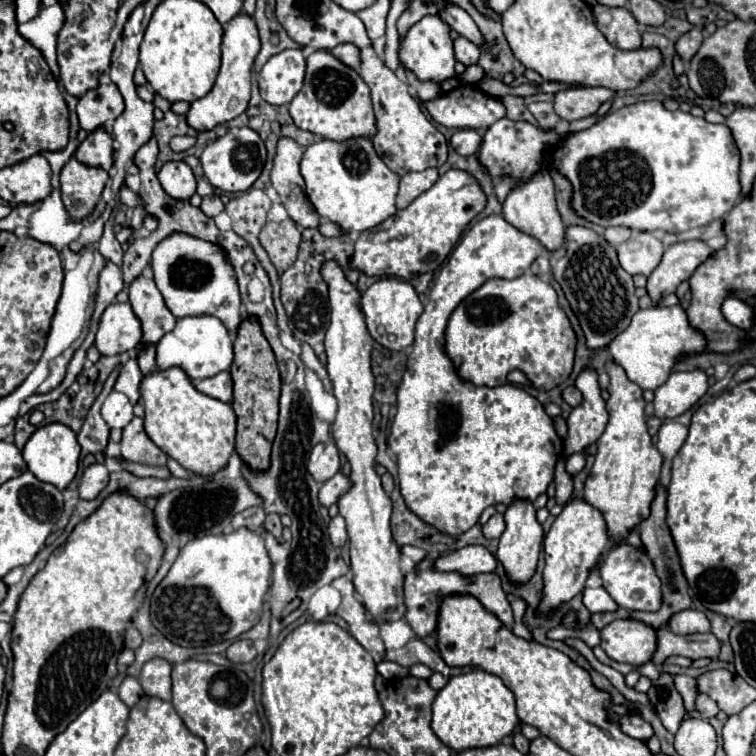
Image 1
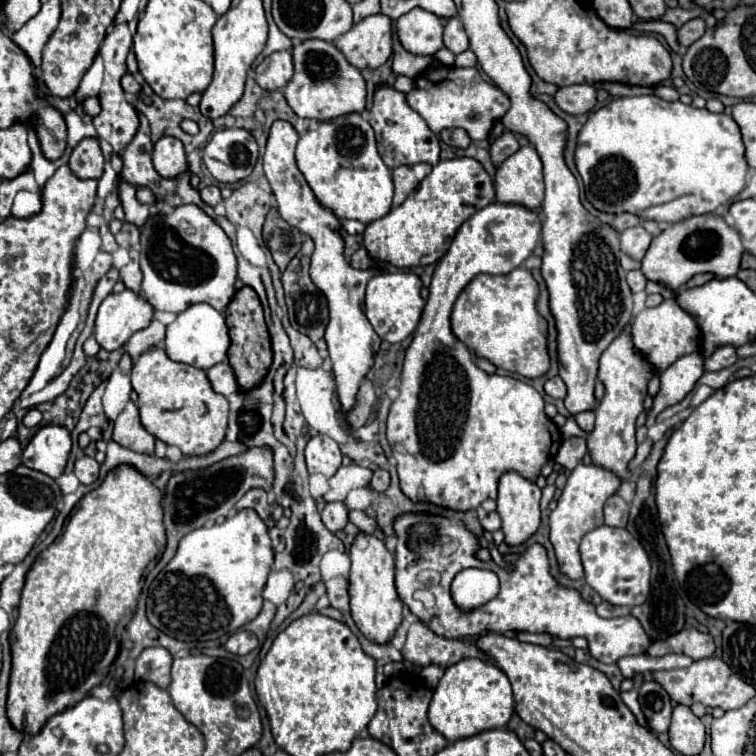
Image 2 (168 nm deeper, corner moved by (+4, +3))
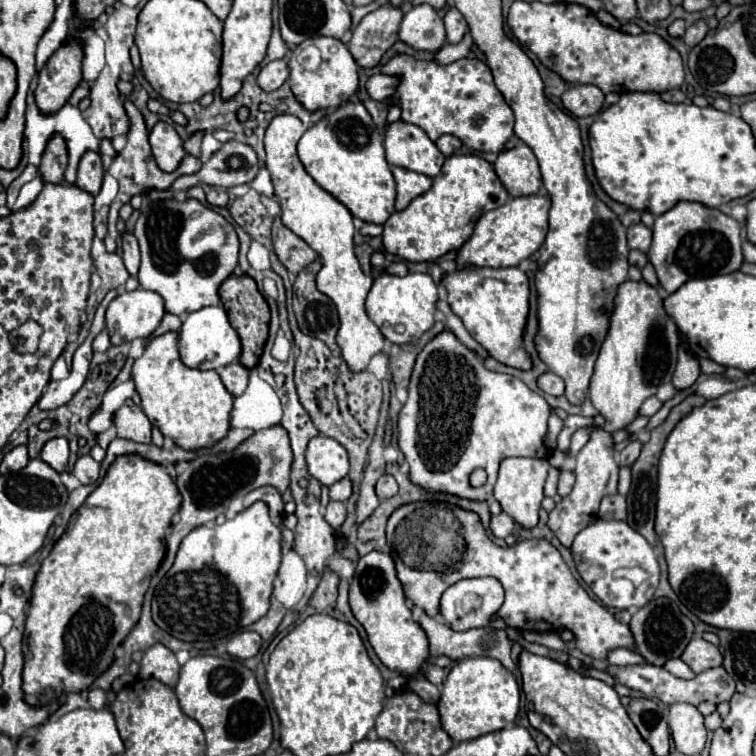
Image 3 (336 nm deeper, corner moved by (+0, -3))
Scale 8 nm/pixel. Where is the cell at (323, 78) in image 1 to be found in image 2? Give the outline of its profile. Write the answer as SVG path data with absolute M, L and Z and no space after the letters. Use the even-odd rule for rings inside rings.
M304 40L292 48L294 76L284 88L284 96L290 108L300 118L316 118L328 122L348 112L364 112L366 106L366 82L356 66L326 40Z

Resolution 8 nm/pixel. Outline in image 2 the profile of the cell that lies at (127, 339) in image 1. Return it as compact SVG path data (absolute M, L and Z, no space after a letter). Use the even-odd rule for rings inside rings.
M126 288L120 294L110 294L104 298L98 308L94 336L104 350L112 352L124 346L134 332L146 328L152 318L154 308L148 304L148 300L142 294Z

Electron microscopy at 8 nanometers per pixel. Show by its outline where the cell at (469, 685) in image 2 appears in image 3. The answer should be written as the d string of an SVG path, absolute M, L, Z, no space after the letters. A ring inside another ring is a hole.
M466 658L458 662L442 685L442 696L438 702L440 722L454 744L478 738L488 732L510 726L520 708L520 686L516 678L494 658Z

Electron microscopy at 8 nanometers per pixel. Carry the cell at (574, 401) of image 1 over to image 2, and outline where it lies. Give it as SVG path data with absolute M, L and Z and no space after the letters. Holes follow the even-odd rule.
M554 376L554 378L546 380L544 390L546 390L546 394L552 396L552 398L564 398L564 396L566 396L566 384L560 380L560 376Z

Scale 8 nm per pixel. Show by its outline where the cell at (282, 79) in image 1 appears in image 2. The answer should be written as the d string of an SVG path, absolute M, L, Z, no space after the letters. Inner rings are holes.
M288 50L266 56L256 66L256 82L264 90L282 90L294 74L292 54Z

